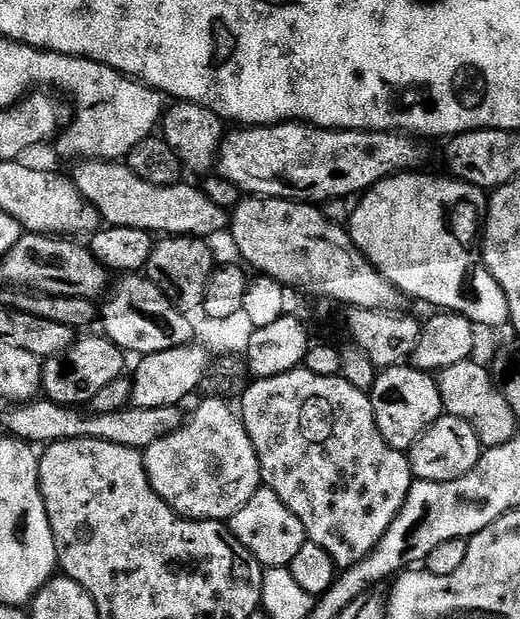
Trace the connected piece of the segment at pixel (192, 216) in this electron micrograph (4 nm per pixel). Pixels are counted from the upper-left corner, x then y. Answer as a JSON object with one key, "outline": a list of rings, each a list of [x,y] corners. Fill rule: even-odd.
{"outline":[[[81,160],[76,163],[77,167],[71,171],[73,182],[77,185],[78,192],[85,197],[86,202],[90,202],[97,209],[98,215],[110,226],[130,226],[140,230],[156,232],[161,236],[210,236],[221,225],[226,225],[227,214],[222,207],[206,196],[204,189],[186,184],[176,186],[156,186],[147,184],[135,172],[129,170],[128,165],[117,160]]]}

